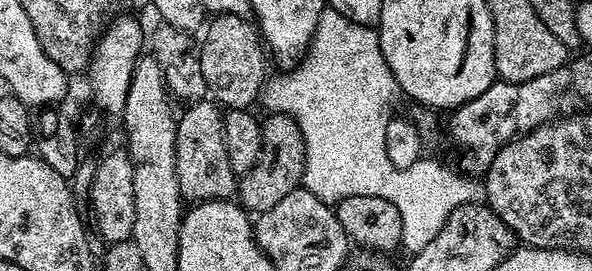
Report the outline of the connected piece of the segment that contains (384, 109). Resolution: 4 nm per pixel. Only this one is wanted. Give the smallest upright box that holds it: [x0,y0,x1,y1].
[262,16,473,254]

